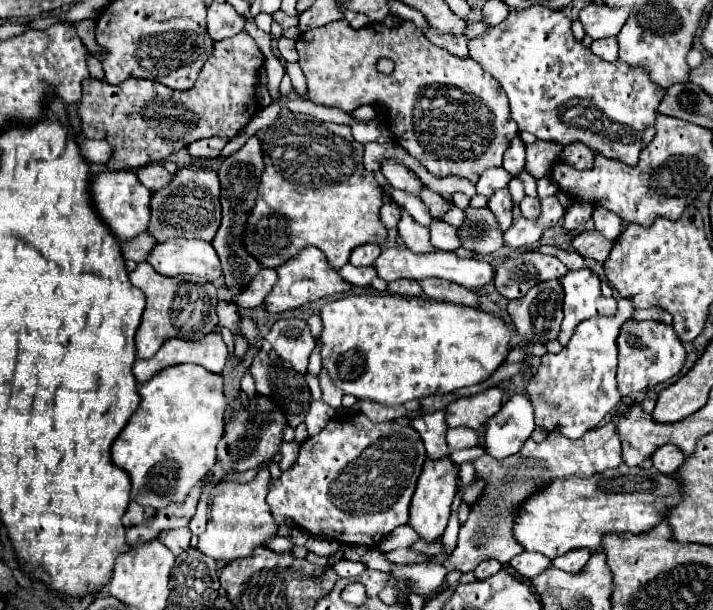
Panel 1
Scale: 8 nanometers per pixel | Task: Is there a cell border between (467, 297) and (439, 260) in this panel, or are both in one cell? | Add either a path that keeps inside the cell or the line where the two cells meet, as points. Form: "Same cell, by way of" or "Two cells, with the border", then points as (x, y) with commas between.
Two cells, with the border (418, 281), (424, 278), (431, 277), (443, 278), (444, 280), (454, 282), (454, 284), (459, 284), (464, 288), (472, 289)

